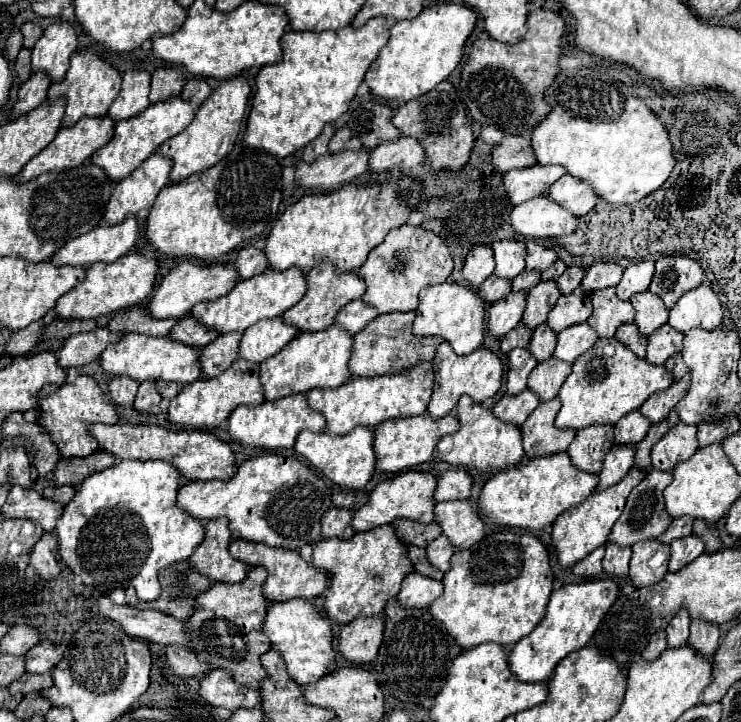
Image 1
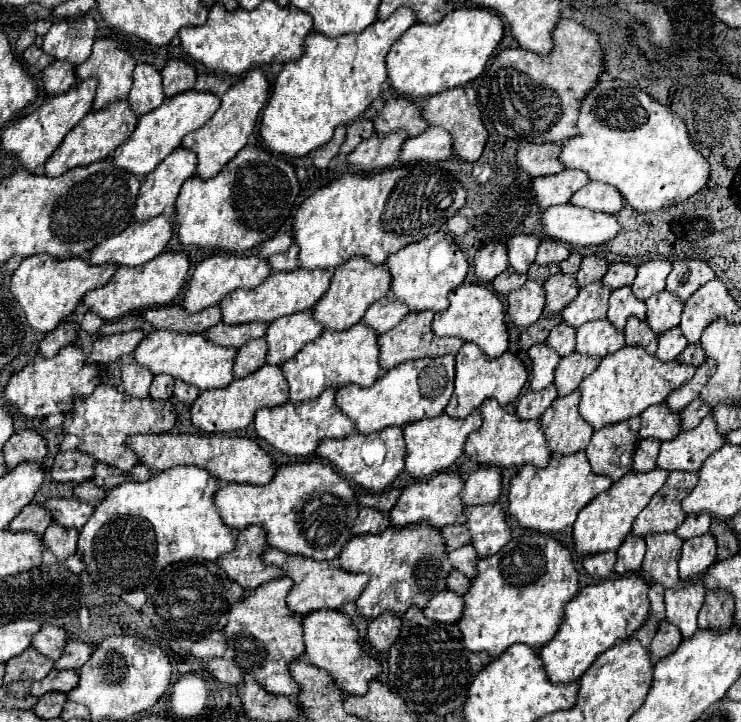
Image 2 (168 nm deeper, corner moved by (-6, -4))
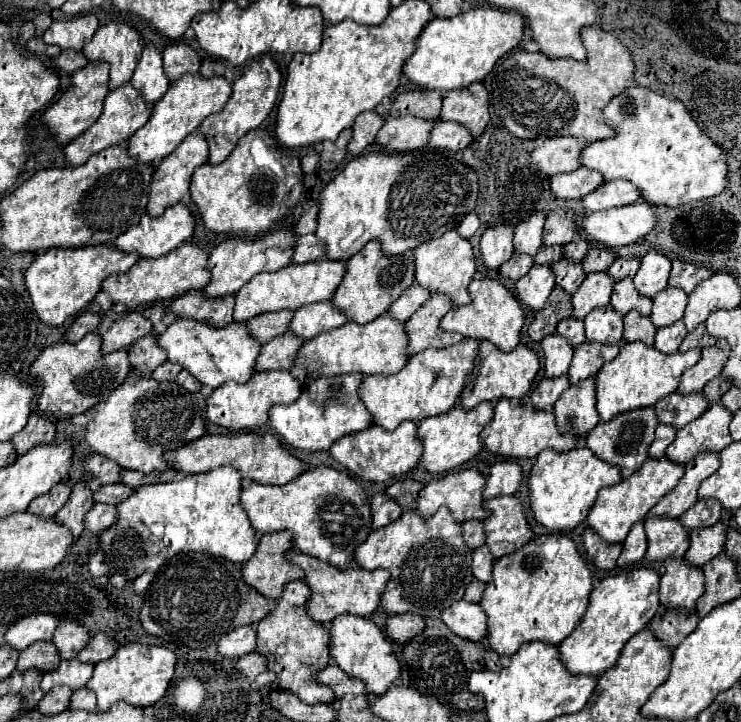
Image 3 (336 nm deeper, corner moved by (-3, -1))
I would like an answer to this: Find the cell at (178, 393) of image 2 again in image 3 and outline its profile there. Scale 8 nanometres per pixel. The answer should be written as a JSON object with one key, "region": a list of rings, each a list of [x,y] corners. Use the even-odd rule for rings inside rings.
{"region":[[[185,369],[179,373],[177,383],[179,383],[181,387],[185,387],[189,393],[197,393],[197,391],[201,389],[201,383],[199,383],[193,375],[189,375],[189,371],[185,371]]]}

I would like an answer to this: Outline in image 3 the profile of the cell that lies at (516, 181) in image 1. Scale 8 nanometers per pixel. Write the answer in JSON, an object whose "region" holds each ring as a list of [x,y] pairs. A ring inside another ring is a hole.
{"region":[[[579,167],[577,171],[549,177],[551,195],[555,199],[563,199],[563,201],[581,199],[589,191],[595,191],[601,183],[603,183],[603,175],[599,171],[591,171],[587,167]]]}

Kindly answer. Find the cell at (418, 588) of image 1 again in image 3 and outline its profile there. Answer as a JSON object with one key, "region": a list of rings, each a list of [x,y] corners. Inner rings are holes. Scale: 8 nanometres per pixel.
{"region":[[[461,599],[453,603],[453,607],[441,611],[439,617],[459,637],[467,637],[471,641],[481,641],[485,637],[485,613],[477,603]]]}

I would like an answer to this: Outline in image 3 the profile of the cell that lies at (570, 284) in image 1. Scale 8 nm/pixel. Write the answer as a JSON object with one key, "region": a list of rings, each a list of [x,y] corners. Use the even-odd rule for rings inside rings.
{"region":[[[591,247],[589,253],[585,255],[583,259],[583,271],[589,275],[589,273],[595,273],[595,271],[605,271],[611,263],[613,263],[615,255],[607,249],[595,249]]]}

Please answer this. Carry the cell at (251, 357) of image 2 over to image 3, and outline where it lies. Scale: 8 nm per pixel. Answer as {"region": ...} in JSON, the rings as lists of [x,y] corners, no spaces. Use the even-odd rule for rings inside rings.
{"region":[[[279,335],[269,343],[261,345],[261,355],[257,355],[255,371],[269,371],[269,369],[289,369],[293,365],[293,357],[301,349],[303,341],[295,335]]]}

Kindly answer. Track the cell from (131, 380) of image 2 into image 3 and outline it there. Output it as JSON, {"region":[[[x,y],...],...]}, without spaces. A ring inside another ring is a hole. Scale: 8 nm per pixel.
{"region":[[[149,333],[145,337],[141,337],[137,343],[133,343],[127,353],[129,353],[129,361],[131,361],[131,367],[149,375],[155,371],[155,367],[159,367],[163,361],[165,361],[165,351],[157,347],[155,343],[157,335],[155,333]]]}

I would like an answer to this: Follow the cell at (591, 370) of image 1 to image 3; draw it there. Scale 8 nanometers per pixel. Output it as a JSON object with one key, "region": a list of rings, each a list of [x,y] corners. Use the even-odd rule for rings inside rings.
{"region":[[[641,341],[625,343],[619,351],[619,355],[605,363],[601,371],[595,377],[595,399],[597,399],[597,411],[601,421],[609,421],[619,413],[651,407],[659,399],[671,395],[677,391],[677,385],[681,381],[681,375],[687,367],[693,367],[701,357],[701,349],[689,349],[687,353],[673,353],[663,355],[657,353],[655,347],[647,347]]]}

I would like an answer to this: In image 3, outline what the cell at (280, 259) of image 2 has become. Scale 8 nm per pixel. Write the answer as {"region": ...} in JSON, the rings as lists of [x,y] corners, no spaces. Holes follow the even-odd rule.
{"region":[[[301,235],[293,247],[291,263],[309,263],[325,257],[325,247],[317,241],[315,235]]]}

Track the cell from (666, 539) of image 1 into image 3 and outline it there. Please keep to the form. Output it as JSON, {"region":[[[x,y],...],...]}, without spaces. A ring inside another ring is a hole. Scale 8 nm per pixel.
{"region":[[[699,499],[689,511],[685,511],[679,521],[687,529],[697,529],[697,527],[709,527],[715,525],[721,517],[721,503],[715,499]]]}

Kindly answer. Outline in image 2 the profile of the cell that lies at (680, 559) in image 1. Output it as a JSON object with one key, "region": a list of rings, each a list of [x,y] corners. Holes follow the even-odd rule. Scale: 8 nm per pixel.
{"region":[[[712,534],[690,538],[682,546],[680,576],[682,580],[700,578],[716,562],[716,540]]]}

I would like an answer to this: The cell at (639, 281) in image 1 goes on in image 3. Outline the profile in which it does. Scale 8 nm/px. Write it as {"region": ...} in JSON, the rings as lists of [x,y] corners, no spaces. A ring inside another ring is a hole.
{"region":[[[647,253],[641,259],[641,267],[633,277],[635,289],[641,295],[653,297],[667,287],[667,277],[671,271],[671,259],[661,253]]]}

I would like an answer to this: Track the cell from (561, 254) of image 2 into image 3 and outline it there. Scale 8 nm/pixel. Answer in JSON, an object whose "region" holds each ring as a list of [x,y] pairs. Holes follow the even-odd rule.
{"region":[[[551,211],[545,219],[543,229],[543,245],[565,247],[569,241],[573,241],[573,235],[577,231],[575,225],[575,213],[573,211]]]}

